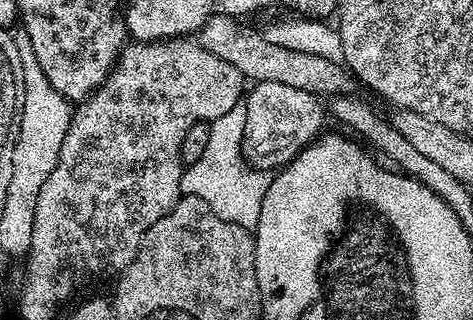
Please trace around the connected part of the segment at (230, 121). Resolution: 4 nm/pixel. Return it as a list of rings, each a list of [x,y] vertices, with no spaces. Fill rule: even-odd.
[[[239,104],[228,108],[224,116],[210,123],[208,144],[204,147],[200,160],[182,171],[182,192],[183,195],[191,194],[204,200],[204,204],[208,204],[208,208],[212,208],[212,212],[216,212],[220,220],[228,220],[240,228],[253,231],[260,220],[260,208],[264,204],[264,196],[272,178],[267,171],[254,169],[242,157],[245,119],[246,107]]]

